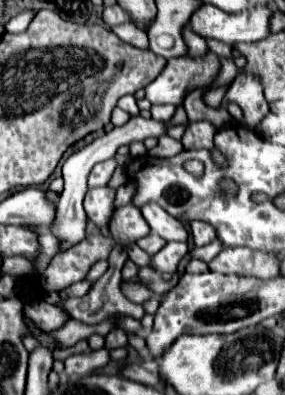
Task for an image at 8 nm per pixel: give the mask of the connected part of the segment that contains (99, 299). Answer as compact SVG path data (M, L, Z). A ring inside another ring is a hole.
M120 243L114 245L114 249L112 249L112 253L110 253L110 257L108 257L108 261L110 261L108 271L94 283L94 287L90 289L90 293L84 295L84 297L80 297L80 299L70 297L68 301L64 301L64 307L68 309L68 313L70 313L72 319L82 321L82 323L86 323L86 325L98 325L98 323L102 323L102 321L108 321L108 319L114 317L114 315L130 315L130 317L134 317L134 319L138 319L138 321L146 315L144 307L132 303L132 301L122 293L122 289L120 289L120 283L122 283L120 271L122 271L126 259L128 259L126 245L120 245Z

